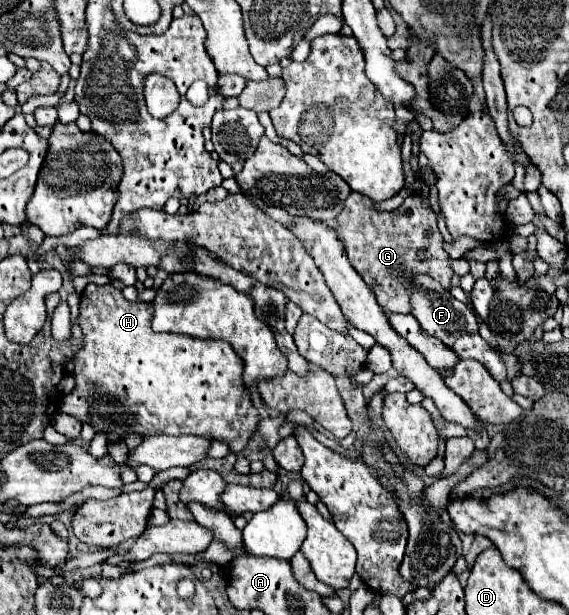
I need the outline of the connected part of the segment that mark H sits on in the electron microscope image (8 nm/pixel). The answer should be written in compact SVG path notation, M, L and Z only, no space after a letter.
M88 284L82 292L82 300L80 300L80 326L84 332L84 348L82 352L78 352L78 356L74 356L74 380L76 386L70 394L64 396L62 400L62 412L78 418L80 422L86 422L94 428L96 434L106 434L108 442L118 442L120 438L132 434L138 434L142 438L146 436L156 436L156 434L202 434L202 436L210 436L214 440L222 440L230 446L232 452L242 452L244 446L248 444L250 436L256 430L258 424L258 412L250 402L250 394L242 382L242 358L232 350L232 346L228 342L222 340L198 340L198 338L188 338L182 334L156 334L150 328L150 304L146 302L128 302L122 292L118 288L114 288L112 284L106 286L96 286L96 284Z

